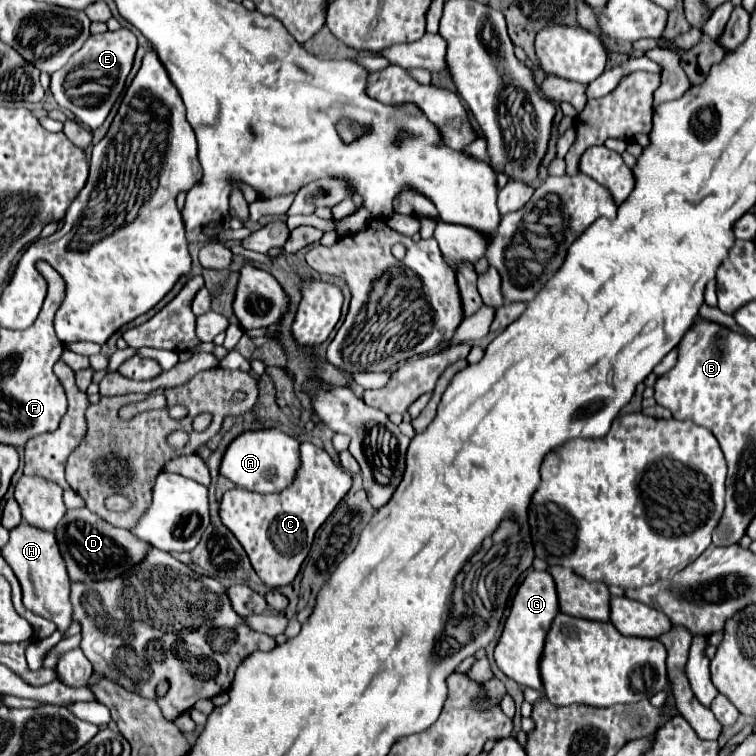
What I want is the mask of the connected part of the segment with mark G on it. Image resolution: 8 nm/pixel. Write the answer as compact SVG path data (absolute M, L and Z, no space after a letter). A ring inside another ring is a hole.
M530 571L524 583L518 587L502 637L494 649L494 659L498 667L518 685L532 687L536 691L544 689L542 677L540 677L540 661L544 653L546 635L558 613L560 613L560 605L558 605L558 593L556 593L556 583L552 575L546 571Z

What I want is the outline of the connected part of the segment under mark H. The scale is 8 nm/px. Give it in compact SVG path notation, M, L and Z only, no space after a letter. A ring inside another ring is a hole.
M20 523L10 531L10 541L2 549L2 557L8 561L12 571L16 573L22 595L24 607L44 619L56 623L58 631L64 635L72 625L72 603L70 603L70 577L66 571L66 563L58 551L56 537L48 531L40 531L28 523Z

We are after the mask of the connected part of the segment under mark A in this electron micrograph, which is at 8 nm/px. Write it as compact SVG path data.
M280 429L248 431L234 439L222 459L220 475L226 475L234 485L258 493L276 493L290 487L300 469L300 441Z

